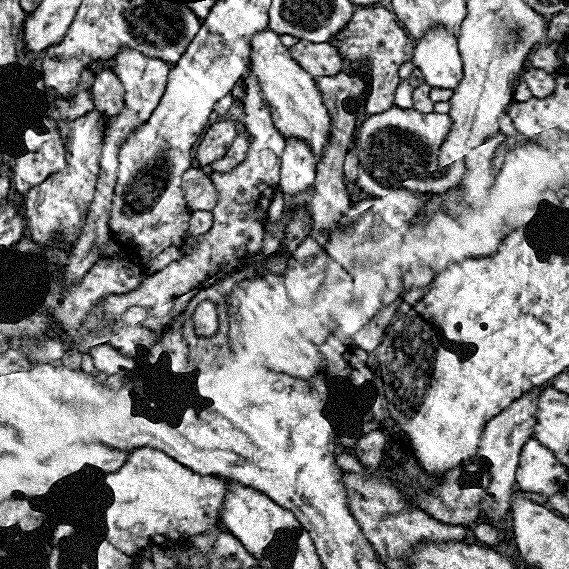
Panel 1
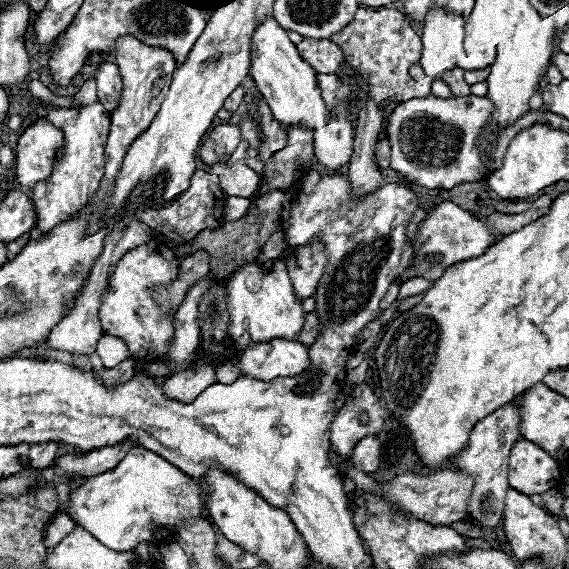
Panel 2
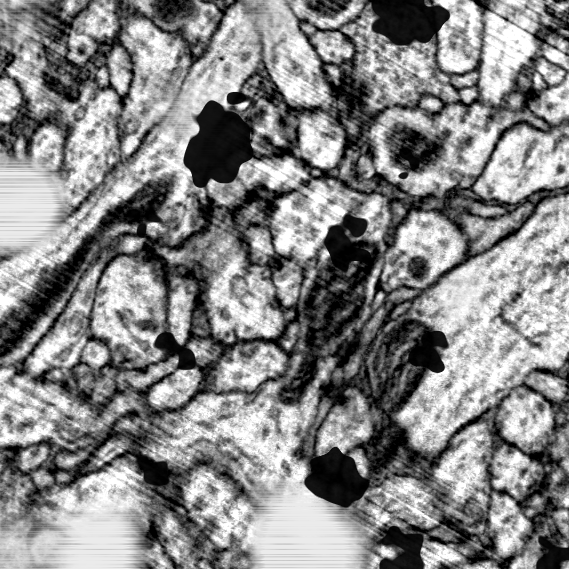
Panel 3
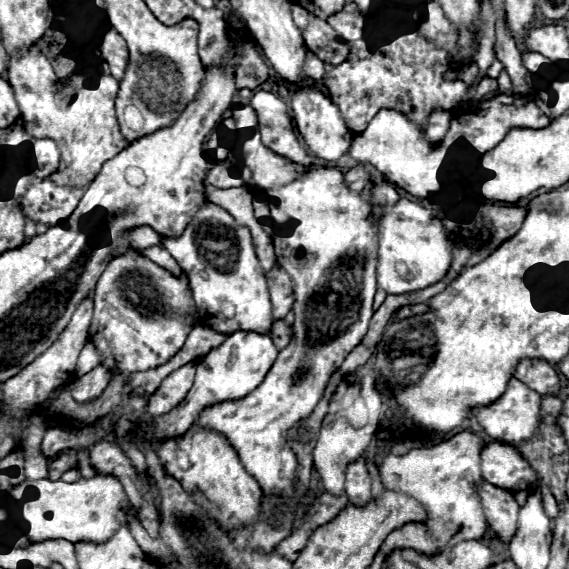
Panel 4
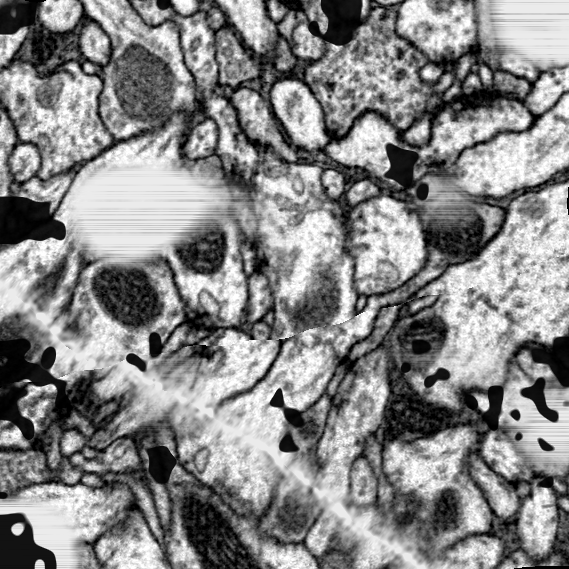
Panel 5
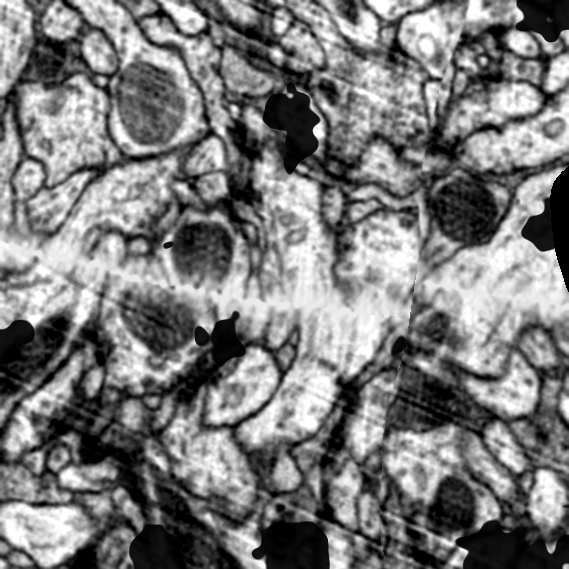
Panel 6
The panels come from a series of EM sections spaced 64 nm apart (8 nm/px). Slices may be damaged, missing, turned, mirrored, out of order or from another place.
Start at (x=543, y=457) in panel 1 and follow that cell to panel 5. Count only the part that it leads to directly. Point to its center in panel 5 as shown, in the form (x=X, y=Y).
(x=498, y=450)

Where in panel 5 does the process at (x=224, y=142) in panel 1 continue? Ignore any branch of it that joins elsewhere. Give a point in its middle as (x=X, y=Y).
(x=202, y=144)

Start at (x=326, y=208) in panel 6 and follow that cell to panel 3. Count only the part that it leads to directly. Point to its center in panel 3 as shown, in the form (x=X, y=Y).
(x=364, y=167)

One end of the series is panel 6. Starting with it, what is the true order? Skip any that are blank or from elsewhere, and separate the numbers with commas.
6, 5, 4, 3, 2, 1

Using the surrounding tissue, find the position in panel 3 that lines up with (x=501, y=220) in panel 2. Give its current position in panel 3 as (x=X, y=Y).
(x=487, y=227)

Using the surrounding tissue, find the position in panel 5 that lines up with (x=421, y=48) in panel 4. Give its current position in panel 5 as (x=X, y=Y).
(x=403, y=47)

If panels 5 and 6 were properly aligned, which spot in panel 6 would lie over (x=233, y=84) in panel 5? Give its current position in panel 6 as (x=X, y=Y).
(x=238, y=99)

